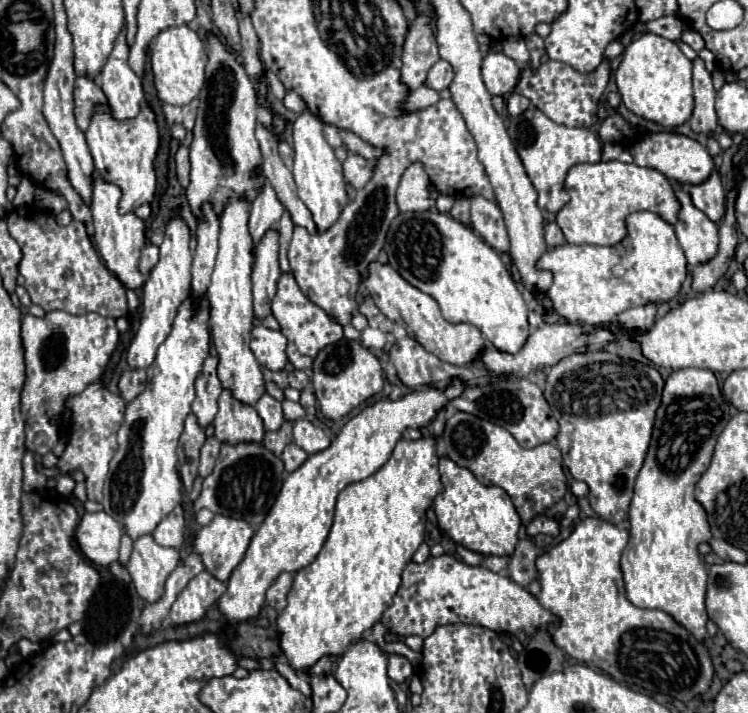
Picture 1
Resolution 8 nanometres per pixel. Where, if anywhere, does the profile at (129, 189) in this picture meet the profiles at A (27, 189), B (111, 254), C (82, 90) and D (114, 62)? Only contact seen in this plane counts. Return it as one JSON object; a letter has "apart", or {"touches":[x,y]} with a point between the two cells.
{"A":"apart","B":{"touches":[119,187]},"C":{"touches":[92,113]},"D":{"touches":[128,117]}}

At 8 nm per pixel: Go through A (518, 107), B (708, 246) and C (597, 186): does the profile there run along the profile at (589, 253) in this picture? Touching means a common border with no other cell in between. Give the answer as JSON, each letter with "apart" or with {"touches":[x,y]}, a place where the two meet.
{"A":"apart","B":{"touches":[681,246]},"C":{"touches":[599,245]}}

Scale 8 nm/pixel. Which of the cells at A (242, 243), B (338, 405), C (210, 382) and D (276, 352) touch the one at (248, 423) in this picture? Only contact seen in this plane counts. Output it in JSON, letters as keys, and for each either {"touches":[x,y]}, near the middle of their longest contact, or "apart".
{"A":{"touches":[238,398]},"B":"apart","C":{"touches":[217,406]},"D":"apart"}

